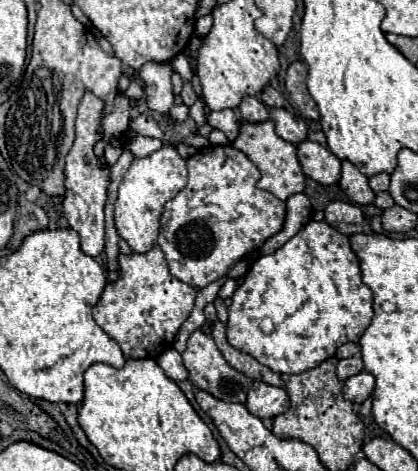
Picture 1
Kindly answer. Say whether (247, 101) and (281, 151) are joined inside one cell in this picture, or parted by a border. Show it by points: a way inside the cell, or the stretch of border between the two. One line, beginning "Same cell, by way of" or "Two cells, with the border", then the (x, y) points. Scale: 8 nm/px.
Two cells, with the border (239, 119), (253, 123), (264, 122), (264, 120), (270, 119)

